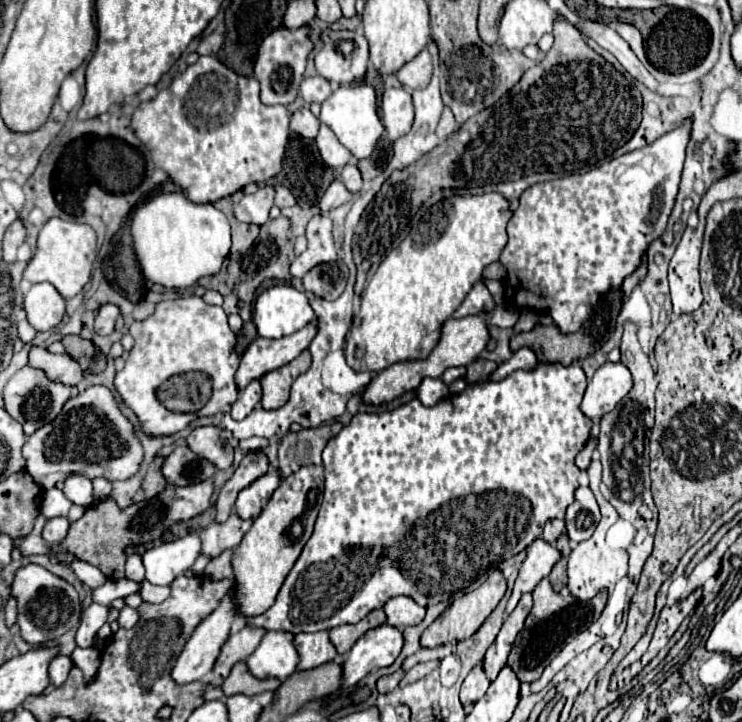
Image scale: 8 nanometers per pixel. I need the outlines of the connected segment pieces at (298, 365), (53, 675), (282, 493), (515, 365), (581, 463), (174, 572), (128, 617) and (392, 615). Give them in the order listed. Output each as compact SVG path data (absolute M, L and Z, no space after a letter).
M304 350L298 358L294 358L292 362L288 362L286 366L272 370L268 374L264 374L260 378L262 384L262 406L266 410L274 410L286 404L288 394L290 394L290 386L292 382L306 372L310 366L310 352Z
M56 656L50 664L50 682L54 686L62 686L62 682L66 682L68 674L70 674L70 666L72 666L72 660L68 656Z
M302 466L298 472L290 474L278 490L274 490L264 512L254 520L252 528L242 538L240 546L234 550L232 566L236 580L236 600L240 606L240 616L258 616L266 612L300 556L304 544L308 542L320 504L322 504L324 470L322 466Z
M520 348L510 360L502 362L502 364L488 376L488 380L500 382L500 380L504 380L506 376L510 376L510 374L516 372L516 370L530 370L530 368L534 368L534 366L536 366L536 354L534 354L530 348Z
M588 440L588 444L584 446L584 450L576 456L576 466L578 466L580 470L586 470L586 468L588 468L588 464L590 464L590 460L592 460L594 448L596 448L596 440Z
M188 534L174 542L160 544L142 554L142 564L146 568L146 580L150 584L166 586L188 570L200 556L198 534Z
M126 606L126 608L122 608L122 610L120 610L118 624L120 624L122 628L134 628L134 626L138 624L138 620L140 620L140 614L138 614L138 610L136 610L136 608Z
M396 596L390 598L384 604L384 612L388 616L388 624L394 628L406 628L406 626L418 626L426 614L426 610L416 604L412 598L406 596Z

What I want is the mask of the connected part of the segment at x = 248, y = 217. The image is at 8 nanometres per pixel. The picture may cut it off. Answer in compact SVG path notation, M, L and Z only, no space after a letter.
M260 186L254 194L248 194L238 202L238 206L234 208L234 216L240 222L262 226L268 220L268 212L272 204L274 204L274 188Z

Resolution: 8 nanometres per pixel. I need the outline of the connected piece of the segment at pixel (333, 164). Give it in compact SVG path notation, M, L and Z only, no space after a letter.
M320 124L320 132L316 136L316 144L318 144L318 152L322 156L322 160L330 166L330 168L342 168L348 162L352 162L352 154L350 150L346 150L338 138L334 136L334 132L326 126Z

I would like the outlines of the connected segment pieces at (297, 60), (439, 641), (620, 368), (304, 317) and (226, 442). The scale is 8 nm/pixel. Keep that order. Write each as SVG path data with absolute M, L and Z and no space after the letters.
M284 24L272 30L258 46L258 58L254 64L254 78L260 82L260 100L264 104L290 104L298 96L298 86L302 84L302 74L306 70L306 62L310 52L314 50L314 42L310 38L312 28L286 28Z
M500 570L490 572L488 578L486 578L486 582L484 582L480 588L476 588L476 590L472 590L472 592L468 592L468 594L456 598L456 600L436 618L436 622L432 622L432 624L424 630L424 634L422 634L422 638L420 638L422 648L436 648L436 646L442 646L442 644L452 642L452 640L466 640L466 638L470 638L470 636L482 626L482 622L486 622L486 618L492 614L492 610L498 606L498 602L500 602L500 598L504 596L504 592L506 592L506 580L504 580L502 572L500 572Z
M606 362L600 366L590 380L584 400L582 400L582 412L590 420L600 420L604 414L616 408L616 404L630 392L632 378L624 364Z
M290 284L264 290L254 304L252 320L264 338L284 338L314 320L314 310L304 292Z
M198 426L186 440L194 454L212 462L218 470L224 470L232 464L234 438L228 430L218 426Z

